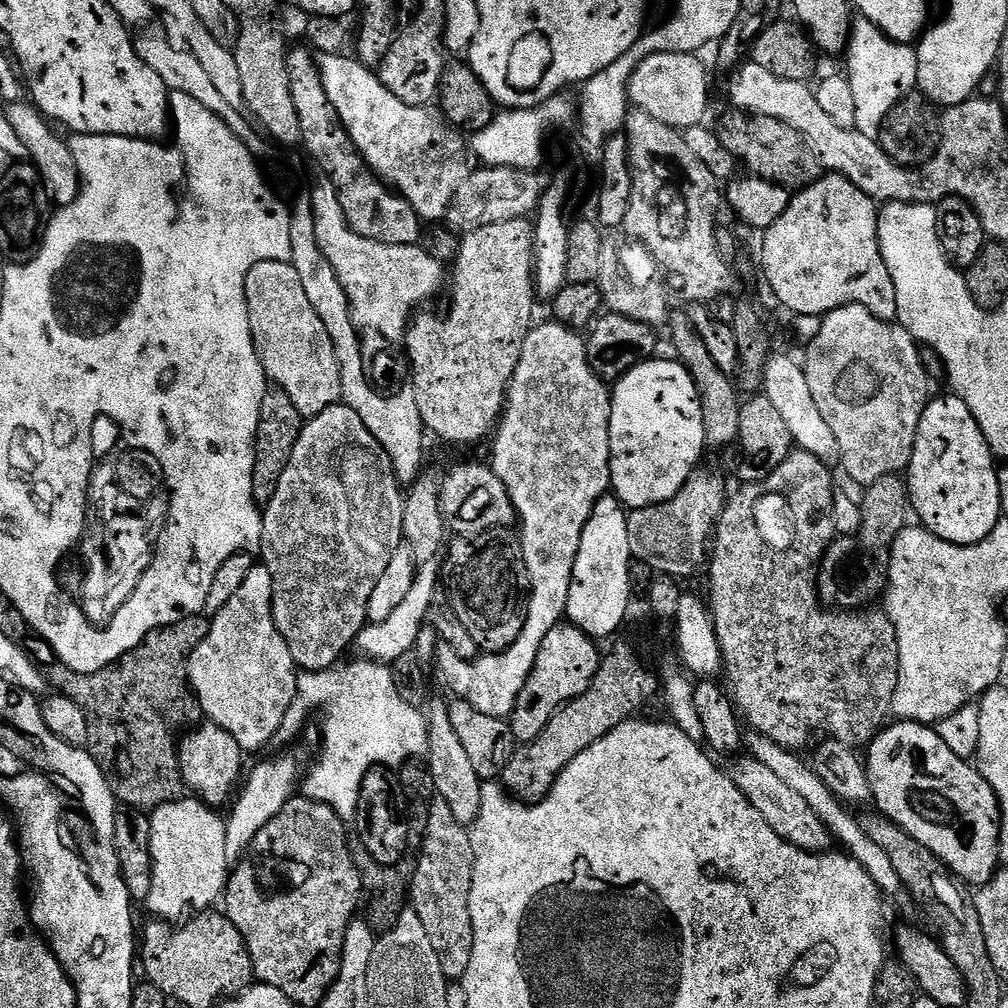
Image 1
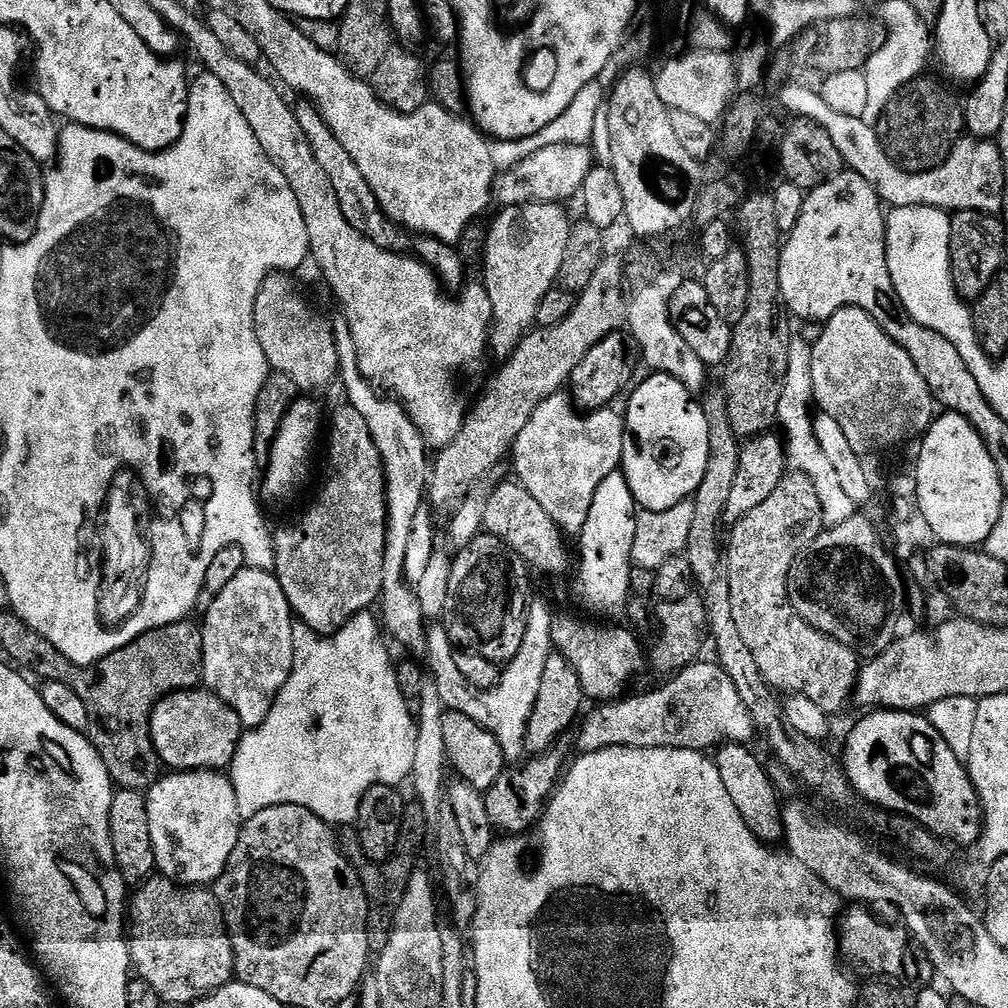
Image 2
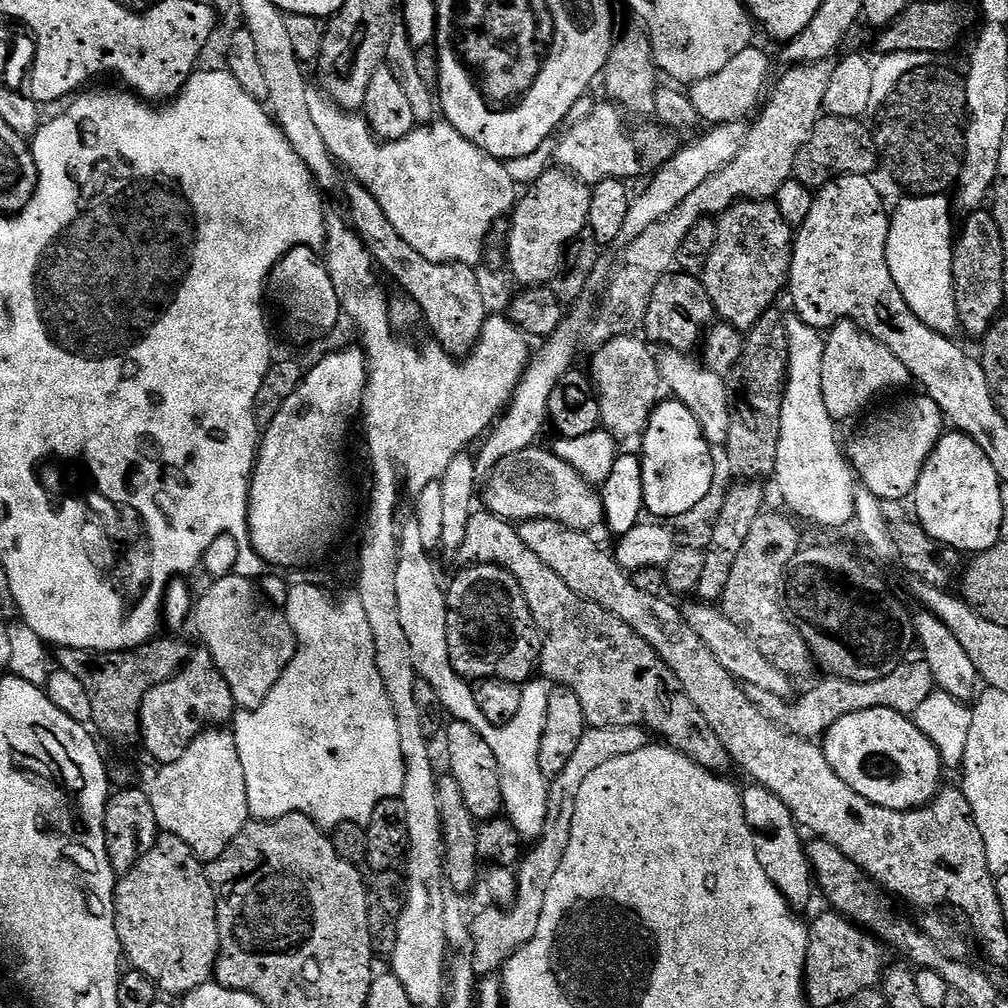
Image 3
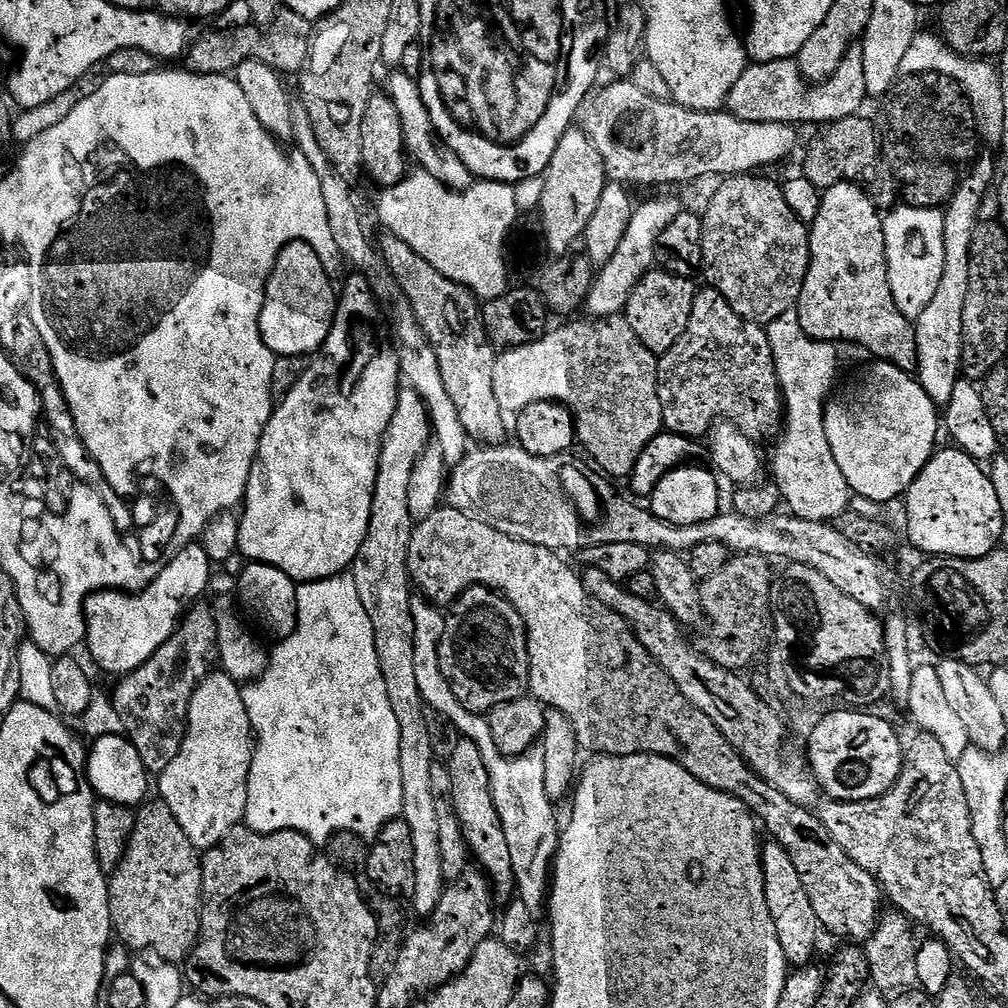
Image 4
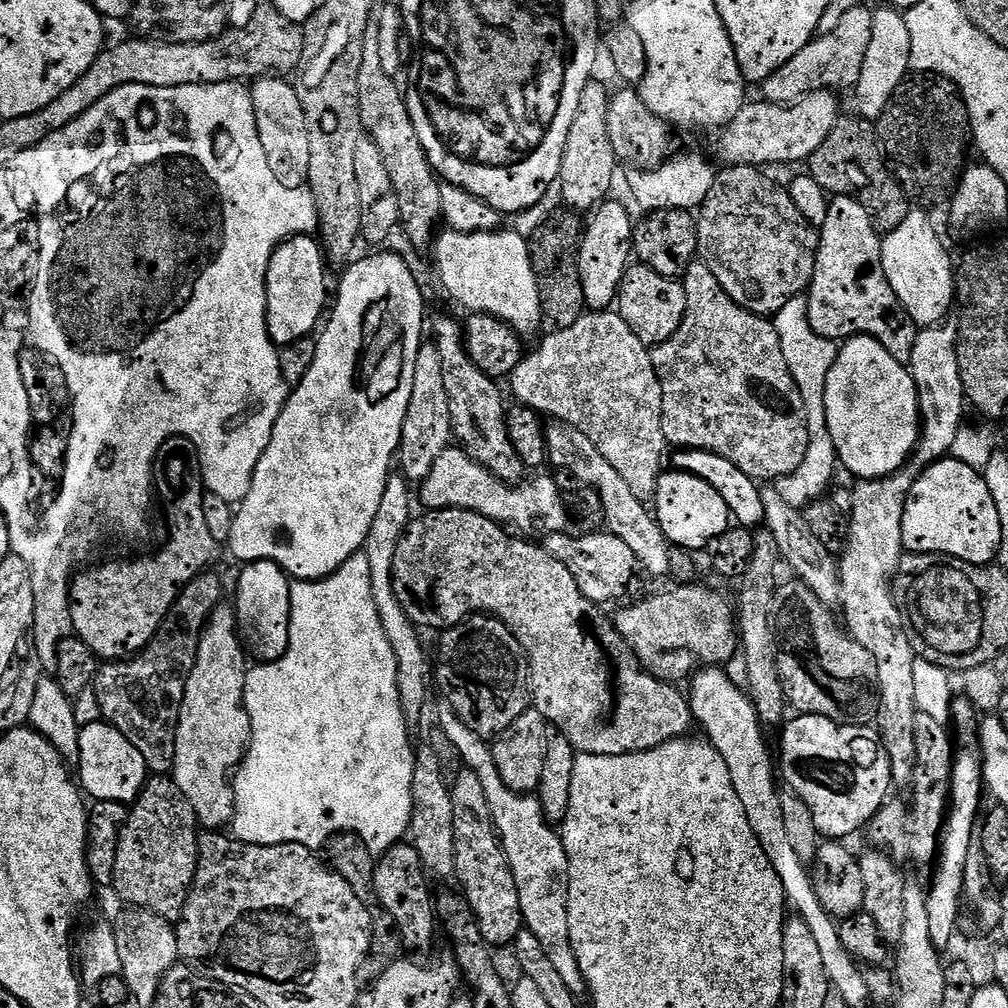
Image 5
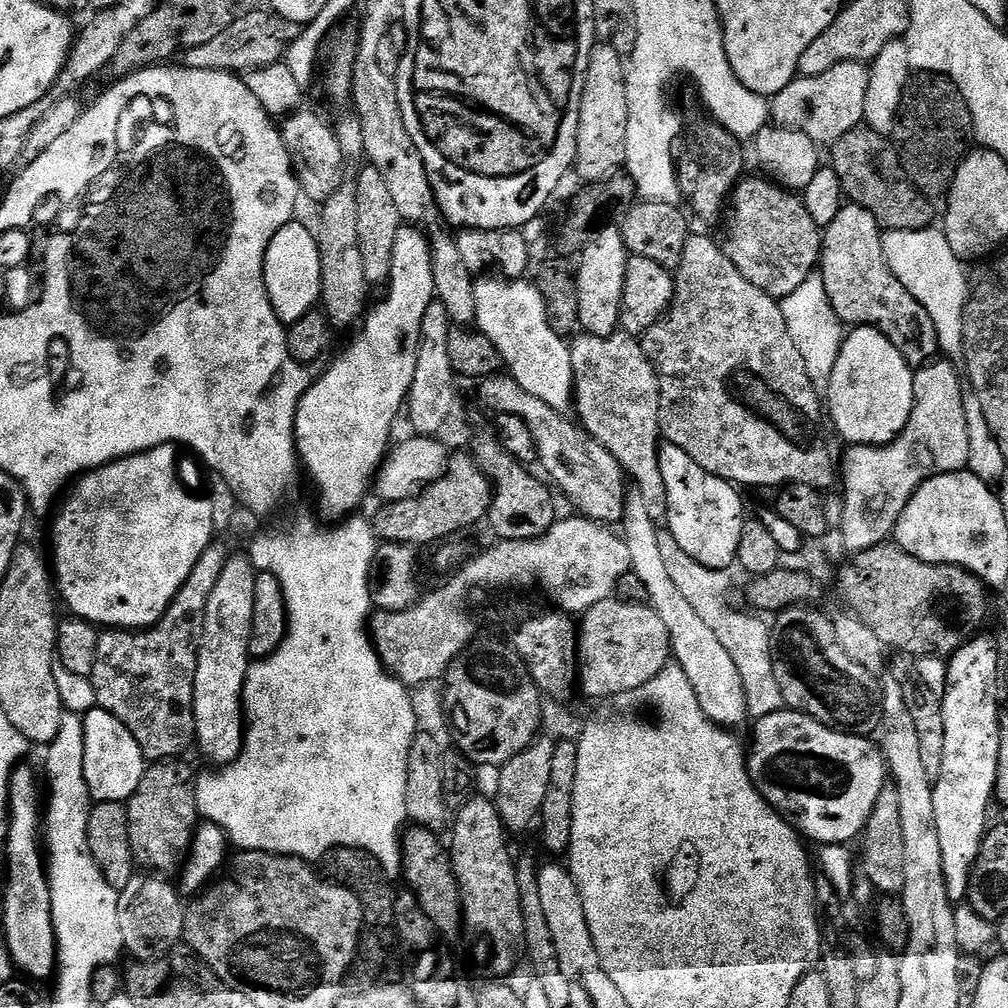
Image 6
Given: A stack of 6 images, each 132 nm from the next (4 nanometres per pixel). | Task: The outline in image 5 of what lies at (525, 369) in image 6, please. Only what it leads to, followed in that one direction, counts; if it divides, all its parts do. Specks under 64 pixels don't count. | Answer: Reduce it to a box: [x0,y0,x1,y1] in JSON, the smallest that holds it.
[435,230,542,338]

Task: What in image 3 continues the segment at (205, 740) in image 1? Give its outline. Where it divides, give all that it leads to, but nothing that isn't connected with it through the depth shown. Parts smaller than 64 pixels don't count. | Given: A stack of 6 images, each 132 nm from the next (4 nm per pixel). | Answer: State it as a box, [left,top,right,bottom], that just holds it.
[139,646,238,765]

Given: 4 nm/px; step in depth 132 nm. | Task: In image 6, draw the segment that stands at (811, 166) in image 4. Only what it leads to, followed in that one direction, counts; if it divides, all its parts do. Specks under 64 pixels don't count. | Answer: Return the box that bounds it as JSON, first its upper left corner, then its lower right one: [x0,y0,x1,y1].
[830,126,933,230]

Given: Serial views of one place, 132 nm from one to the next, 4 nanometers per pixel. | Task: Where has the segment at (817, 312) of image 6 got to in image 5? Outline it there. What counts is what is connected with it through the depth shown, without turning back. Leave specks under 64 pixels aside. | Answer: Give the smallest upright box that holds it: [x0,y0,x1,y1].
[774,295,838,510]

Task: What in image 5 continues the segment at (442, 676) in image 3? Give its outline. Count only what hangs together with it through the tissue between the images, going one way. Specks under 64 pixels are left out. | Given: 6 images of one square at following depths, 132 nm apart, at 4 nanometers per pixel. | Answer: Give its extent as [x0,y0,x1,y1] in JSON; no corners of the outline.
[438,713,586,994]

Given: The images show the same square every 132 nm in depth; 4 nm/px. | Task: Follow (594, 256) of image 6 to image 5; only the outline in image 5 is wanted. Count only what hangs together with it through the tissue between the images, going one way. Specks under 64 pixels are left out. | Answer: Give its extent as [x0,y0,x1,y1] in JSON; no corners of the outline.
[578,198,634,312]

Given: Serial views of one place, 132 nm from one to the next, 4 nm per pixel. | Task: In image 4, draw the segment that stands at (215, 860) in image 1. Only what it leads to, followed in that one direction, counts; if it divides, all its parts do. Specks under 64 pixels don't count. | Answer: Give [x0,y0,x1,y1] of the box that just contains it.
[159,670,254,850]

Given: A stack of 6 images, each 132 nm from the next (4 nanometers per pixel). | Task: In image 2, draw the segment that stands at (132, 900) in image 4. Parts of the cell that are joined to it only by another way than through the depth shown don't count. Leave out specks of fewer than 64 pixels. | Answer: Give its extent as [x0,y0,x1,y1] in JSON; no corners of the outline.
[130,882,236,1006]

